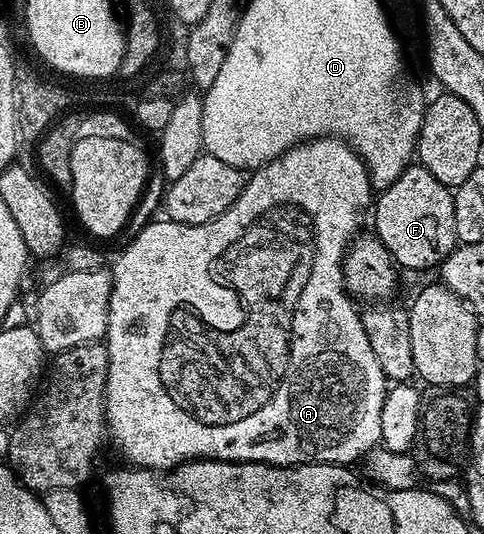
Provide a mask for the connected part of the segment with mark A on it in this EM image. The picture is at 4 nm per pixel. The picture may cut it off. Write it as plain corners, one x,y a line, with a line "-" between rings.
318,138
308,142
294,144
292,148
286,150
282,156
272,160
270,164
264,164
256,169
246,179
245,187
228,206
222,207
214,215
212,220
205,224
180,224
168,218
160,218
154,224
149,224
141,233
137,240
133,240
129,245
125,244
121,248
123,258
121,263
125,271
121,275
121,291
115,295
116,303
137,304
137,324
117,324
110,323
104,339
107,341
109,349
109,377
105,383
105,422
108,435
111,437
111,444
118,448
126,456
130,465
139,468
151,468
154,470
168,470
176,468
178,464
185,463
186,460
232,460
238,464
267,464
278,468
291,468
294,464
339,464
349,466
352,460
360,461
365,453
381,444
381,411
385,401
387,391
387,381
383,370
379,366
379,358
375,358
375,350
371,350
371,342
367,342
367,330
363,330
361,312
353,309
354,301
345,290
345,275
341,269
345,259
345,251
353,242
353,237
358,235
361,224
361,212
368,213
371,208
371,201
374,199
375,189
369,182
369,171
365,168
365,162
349,147
343,140
336,138

